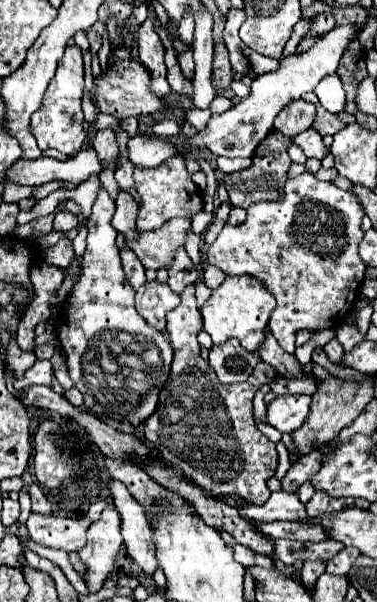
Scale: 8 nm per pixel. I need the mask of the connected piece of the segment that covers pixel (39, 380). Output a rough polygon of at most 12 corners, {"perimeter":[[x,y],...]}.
{"perimeter":[[37,360],[17,382],[17,388],[29,384],[53,384],[53,364]]}

